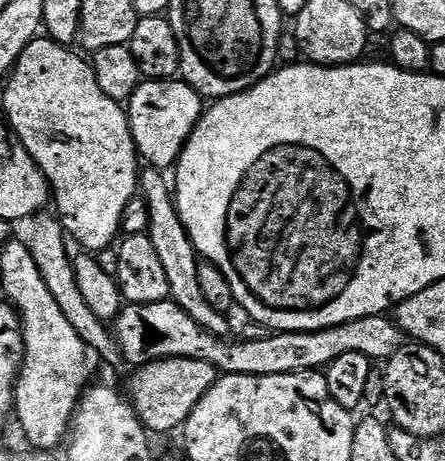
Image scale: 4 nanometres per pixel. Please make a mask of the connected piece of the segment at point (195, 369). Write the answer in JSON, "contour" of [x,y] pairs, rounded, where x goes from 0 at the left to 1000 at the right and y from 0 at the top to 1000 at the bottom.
{"contour":[[[351,779],[344,787],[326,787],[308,794],[297,813],[297,824],[288,831],[285,863],[306,902],[324,915],[335,937],[387,935],[411,928],[413,915],[436,896],[436,887],[463,861],[463,852],[485,833],[490,807],[481,792],[463,783],[436,783],[434,779]]]}

